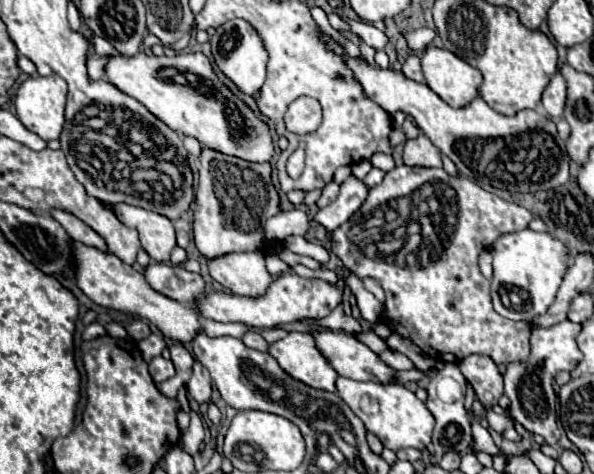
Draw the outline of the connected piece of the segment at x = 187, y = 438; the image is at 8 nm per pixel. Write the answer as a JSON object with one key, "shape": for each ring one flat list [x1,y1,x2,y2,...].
{"shape":[[190,412,190,416,192,416,190,426,182,432,178,446,184,452,188,452,190,456,196,456,198,450,200,450,200,442,204,438,204,428,202,428,202,420,200,420,200,416,196,412]]}

